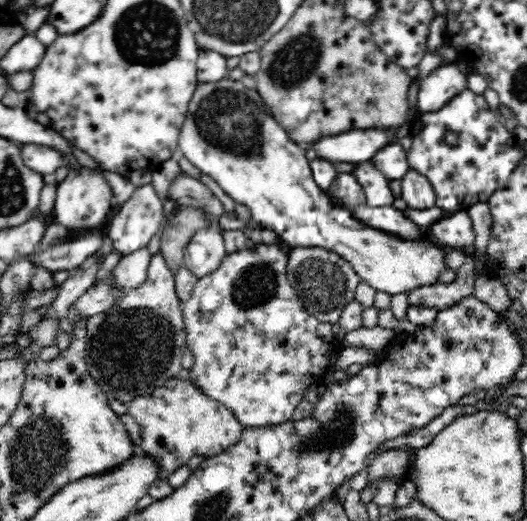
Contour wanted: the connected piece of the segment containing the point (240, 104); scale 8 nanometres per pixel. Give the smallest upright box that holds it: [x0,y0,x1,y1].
[178,77,448,296]

